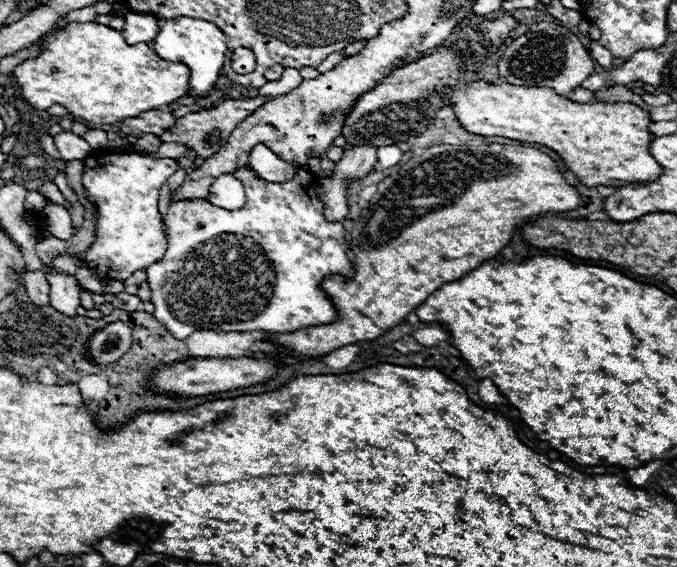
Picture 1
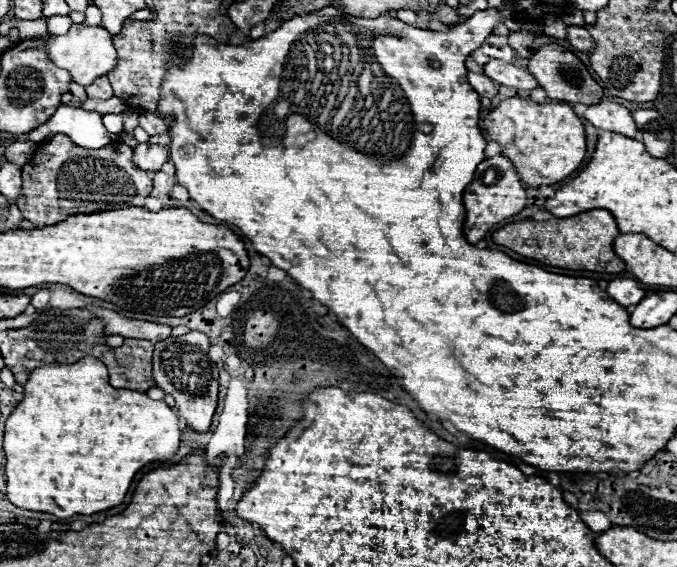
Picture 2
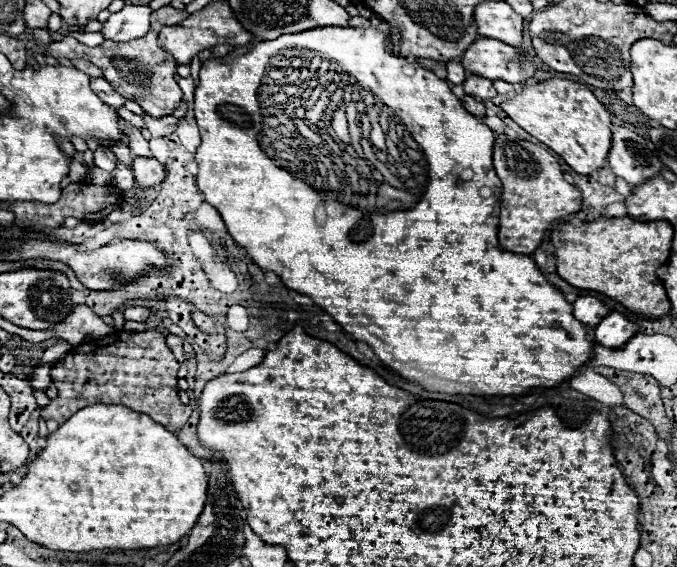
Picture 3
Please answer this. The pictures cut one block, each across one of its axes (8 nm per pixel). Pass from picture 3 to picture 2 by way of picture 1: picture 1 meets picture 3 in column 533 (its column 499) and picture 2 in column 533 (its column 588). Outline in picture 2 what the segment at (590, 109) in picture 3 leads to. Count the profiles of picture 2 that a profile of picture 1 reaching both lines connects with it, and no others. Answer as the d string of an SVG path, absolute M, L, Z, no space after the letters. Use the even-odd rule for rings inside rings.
M524 98L502 100L486 118L484 130L490 140L498 142L520 180L528 186L556 184L574 172L586 154L584 124L570 104L534 104Z

